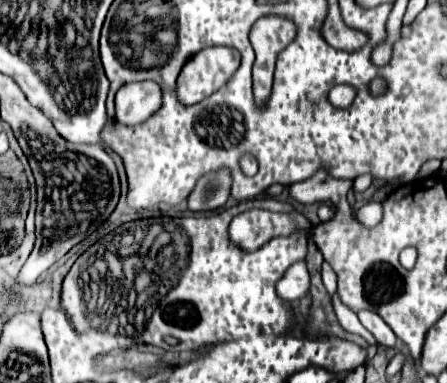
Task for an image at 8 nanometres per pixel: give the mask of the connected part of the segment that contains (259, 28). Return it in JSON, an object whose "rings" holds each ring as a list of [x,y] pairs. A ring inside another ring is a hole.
{"rings":[[[264,16],[252,26],[254,61],[254,96],[262,104],[272,90],[274,66],[278,52],[286,48],[296,37],[295,24],[280,16]]]}

